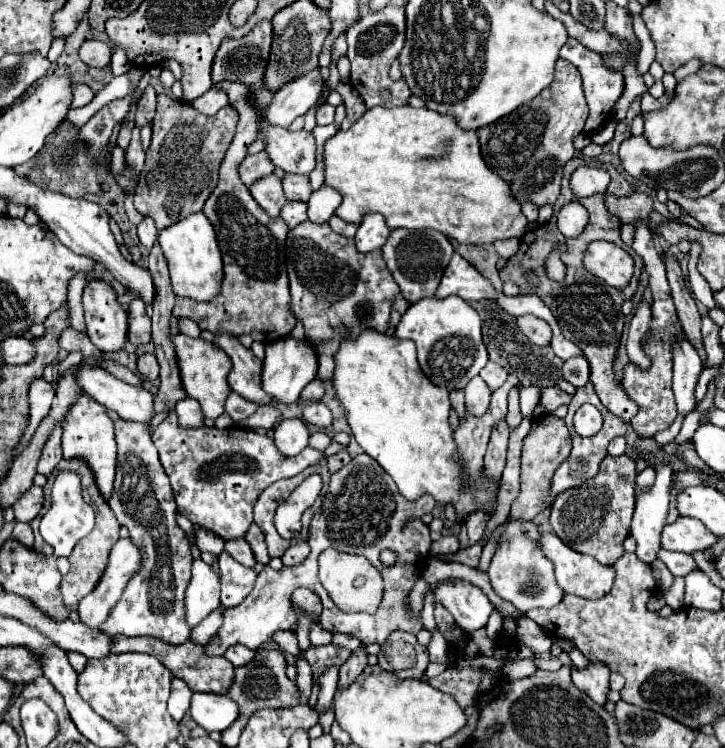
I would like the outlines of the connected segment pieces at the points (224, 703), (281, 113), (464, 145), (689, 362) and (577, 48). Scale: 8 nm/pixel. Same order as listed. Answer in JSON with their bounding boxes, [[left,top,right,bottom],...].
[[190,694,240,732],[266,68,324,128],[324,108,528,244],[672,340,702,416],[560,39,624,134]]

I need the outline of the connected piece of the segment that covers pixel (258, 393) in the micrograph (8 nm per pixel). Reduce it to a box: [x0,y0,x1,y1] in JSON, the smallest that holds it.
[216,334,270,404]

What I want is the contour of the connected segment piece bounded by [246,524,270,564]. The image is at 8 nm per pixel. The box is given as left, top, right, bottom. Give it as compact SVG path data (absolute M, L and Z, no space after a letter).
M252 524L252 526L248 528L248 532L246 532L246 542L250 544L250 548L252 548L254 556L256 556L256 562L260 562L260 564L268 564L268 562L270 562L270 556L268 556L268 552L266 552L264 534L262 534L262 530L260 530L258 524Z

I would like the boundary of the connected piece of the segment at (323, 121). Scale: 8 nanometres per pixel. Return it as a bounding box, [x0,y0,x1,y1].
[316,104,334,126]

